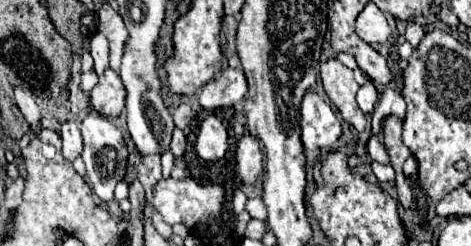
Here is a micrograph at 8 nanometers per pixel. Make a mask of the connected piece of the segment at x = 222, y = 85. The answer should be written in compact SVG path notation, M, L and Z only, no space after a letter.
M226 68L218 78L204 84L204 88L198 94L198 100L202 108L214 110L214 108L232 106L240 102L246 96L246 92L248 92L248 84L242 68L236 68L236 70Z

